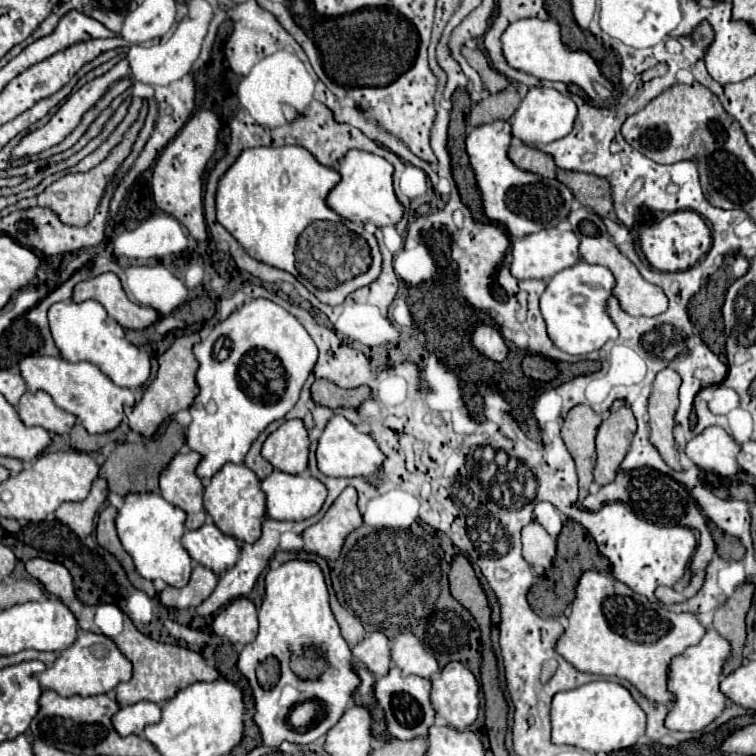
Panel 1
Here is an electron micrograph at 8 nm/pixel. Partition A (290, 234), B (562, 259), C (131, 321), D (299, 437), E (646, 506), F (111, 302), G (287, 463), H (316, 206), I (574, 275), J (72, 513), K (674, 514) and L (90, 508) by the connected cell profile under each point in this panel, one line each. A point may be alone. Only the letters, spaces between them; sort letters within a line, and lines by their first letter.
A H
B
C F
D G
E K
I
J L

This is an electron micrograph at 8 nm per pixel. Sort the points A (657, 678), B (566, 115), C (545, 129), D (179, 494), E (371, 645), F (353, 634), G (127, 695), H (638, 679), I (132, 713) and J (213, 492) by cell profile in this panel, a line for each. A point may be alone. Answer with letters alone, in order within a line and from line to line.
A H
B C
D
E
F
G
I
J

